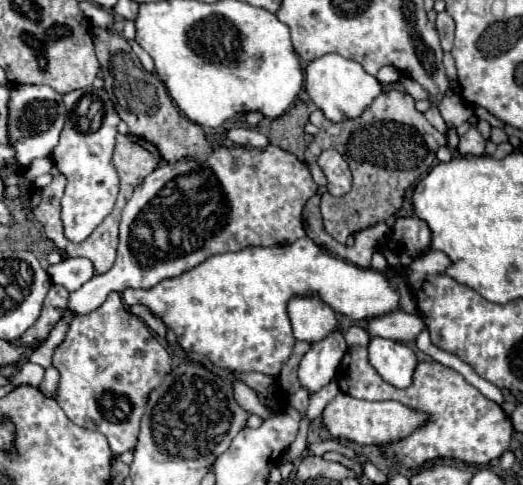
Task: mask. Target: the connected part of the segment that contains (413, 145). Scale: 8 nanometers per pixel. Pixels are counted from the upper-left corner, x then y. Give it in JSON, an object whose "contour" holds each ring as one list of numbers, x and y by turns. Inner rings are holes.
{"contour":[[397,89,381,93,357,119,329,125,325,115,317,109,311,113,309,121,319,127,315,141,311,141,311,145,305,149,305,159,309,165,317,169,317,155,331,145,345,157,353,173,353,189,347,195,321,195,325,231,339,243,345,243,351,233,391,217,401,207,407,189,413,187,421,175,429,173,429,169,437,163,437,139,441,139,441,145,447,145,447,135,433,129,425,115,415,111,415,101,409,93]]}

